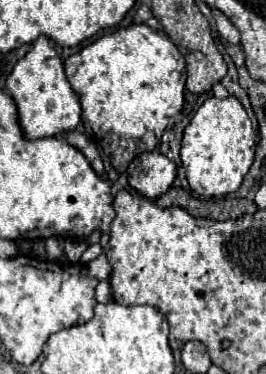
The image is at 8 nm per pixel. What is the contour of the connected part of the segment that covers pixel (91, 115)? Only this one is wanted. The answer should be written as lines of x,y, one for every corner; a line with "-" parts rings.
130,25
116,29
112,35
102,35
82,51
70,55
64,61
66,77
80,99
82,117
90,123
96,141
100,143
102,151
110,157
112,165
124,165
144,151
152,151
164,133
170,127
172,117
184,105
184,83
186,83
186,61
184,55
176,49
176,45
168,39
164,31
156,31
142,25

